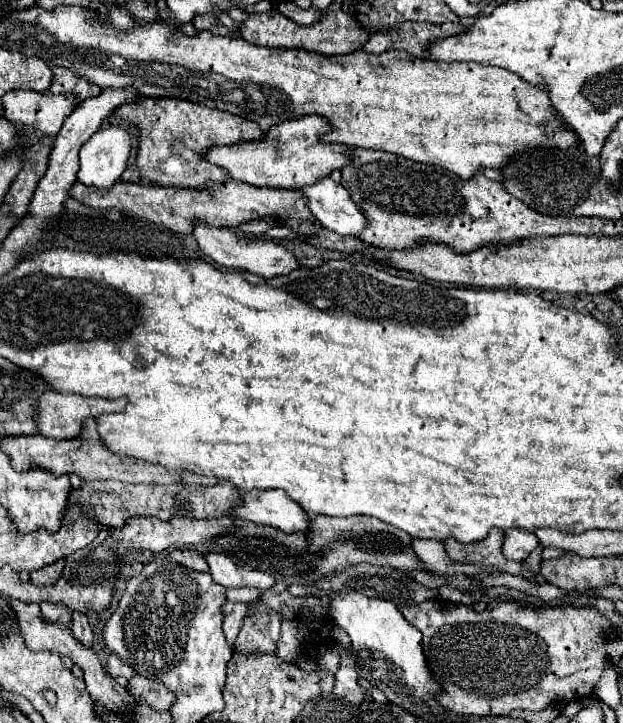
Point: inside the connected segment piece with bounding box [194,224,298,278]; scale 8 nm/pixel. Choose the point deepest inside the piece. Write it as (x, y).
(263, 257)

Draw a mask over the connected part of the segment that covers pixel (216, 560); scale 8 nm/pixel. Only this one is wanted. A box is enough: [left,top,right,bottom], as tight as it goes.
[206,552,274,590]

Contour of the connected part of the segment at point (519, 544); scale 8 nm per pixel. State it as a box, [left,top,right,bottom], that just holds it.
[502,530,538,560]

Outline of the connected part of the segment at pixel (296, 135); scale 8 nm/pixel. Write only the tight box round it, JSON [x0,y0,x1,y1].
[204,116,346,190]

